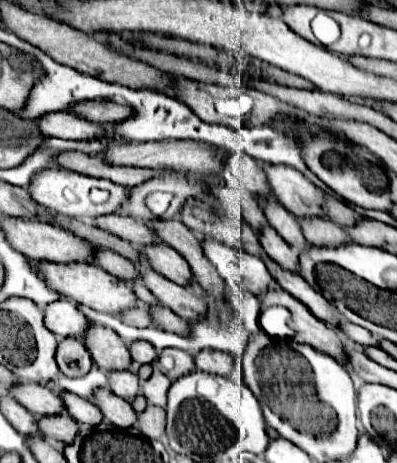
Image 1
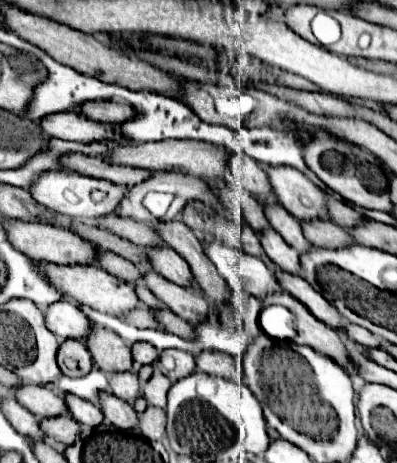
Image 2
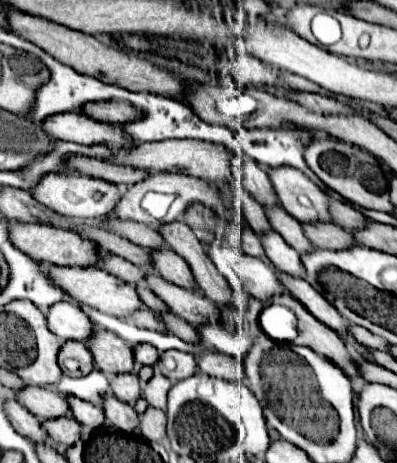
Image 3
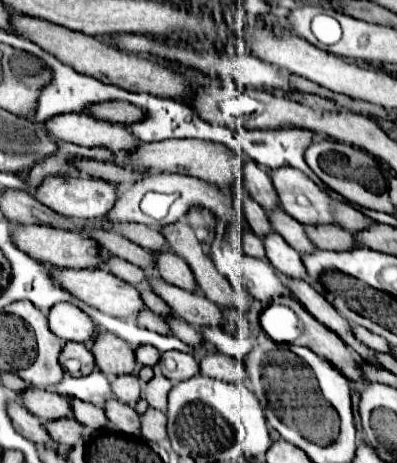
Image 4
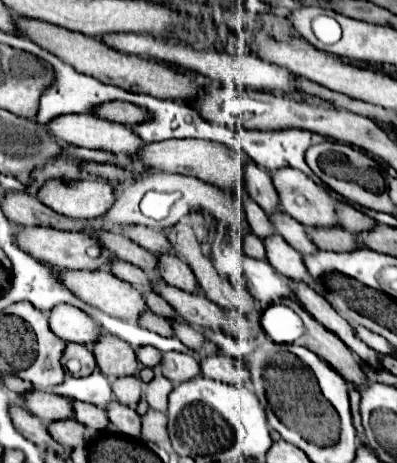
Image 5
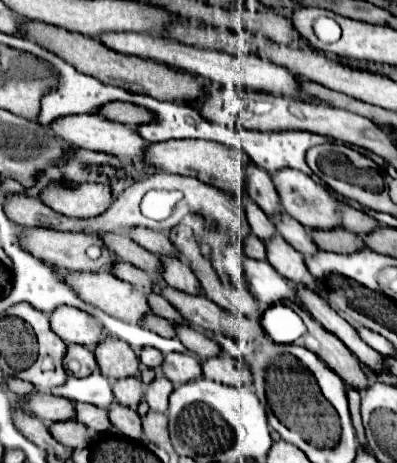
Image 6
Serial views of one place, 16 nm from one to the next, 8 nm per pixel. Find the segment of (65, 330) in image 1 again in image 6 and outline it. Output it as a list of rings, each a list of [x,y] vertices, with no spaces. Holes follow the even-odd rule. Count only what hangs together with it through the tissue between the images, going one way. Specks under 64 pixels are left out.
[[[72,306],[56,308],[50,316],[50,326],[66,344],[80,344],[84,348],[94,348],[108,334],[102,322]]]

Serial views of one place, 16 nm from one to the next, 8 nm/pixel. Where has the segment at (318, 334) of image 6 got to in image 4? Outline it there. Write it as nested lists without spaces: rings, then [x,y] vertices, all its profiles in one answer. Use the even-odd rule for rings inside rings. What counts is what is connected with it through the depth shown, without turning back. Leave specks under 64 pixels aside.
[[[280,296],[280,298],[276,298],[276,302],[292,308],[298,314],[298,318],[302,320],[304,334],[298,338],[300,346],[312,348],[312,352],[316,352],[318,356],[324,356],[324,360],[332,360],[332,364],[336,364],[336,368],[340,368],[340,372],[344,372],[344,376],[348,376],[348,380],[352,380],[352,382],[364,380],[364,376],[360,376],[360,368],[356,368],[354,354],[332,330],[324,328],[324,324],[320,324],[312,314],[308,314],[306,308],[298,300],[294,300],[290,296]]]

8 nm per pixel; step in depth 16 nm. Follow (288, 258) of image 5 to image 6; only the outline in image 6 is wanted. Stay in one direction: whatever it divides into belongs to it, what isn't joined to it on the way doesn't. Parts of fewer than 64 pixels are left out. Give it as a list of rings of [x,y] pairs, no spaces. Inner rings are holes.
[[[280,235],[266,244],[268,262],[292,284],[302,284],[316,292],[316,280],[312,280],[312,274],[308,272],[304,264],[304,256],[296,252],[290,244],[286,244]]]

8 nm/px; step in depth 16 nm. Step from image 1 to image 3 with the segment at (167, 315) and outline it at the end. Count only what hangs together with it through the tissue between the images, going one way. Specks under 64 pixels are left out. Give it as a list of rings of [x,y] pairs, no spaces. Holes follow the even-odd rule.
[[[168,312],[168,316],[160,316],[164,320],[164,324],[168,326],[168,330],[178,336],[180,340],[184,342],[190,342],[190,344],[198,344],[200,342],[200,336],[196,332],[196,328],[192,328],[186,320],[180,320],[178,316],[174,316],[172,312]]]

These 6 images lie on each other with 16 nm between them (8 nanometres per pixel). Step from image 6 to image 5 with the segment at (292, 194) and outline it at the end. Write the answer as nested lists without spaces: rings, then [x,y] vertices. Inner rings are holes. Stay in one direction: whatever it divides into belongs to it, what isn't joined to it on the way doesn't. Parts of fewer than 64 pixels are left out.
[[[290,170],[290,172],[276,172],[274,184],[276,192],[280,196],[282,210],[288,212],[292,218],[296,218],[300,224],[306,226],[338,226],[338,218],[334,214],[334,198],[328,194],[328,190],[306,182],[308,176],[300,170]],[[312,186],[312,190],[310,190]],[[324,204],[324,210],[318,206]]]

